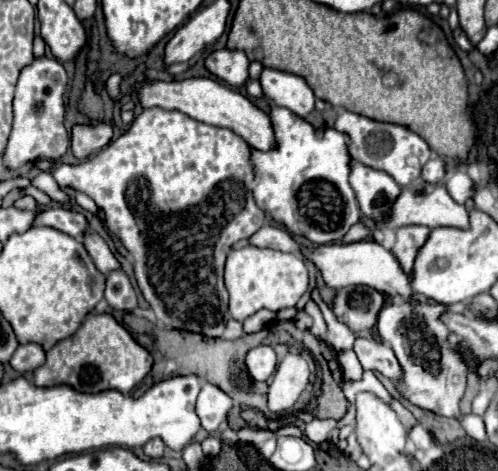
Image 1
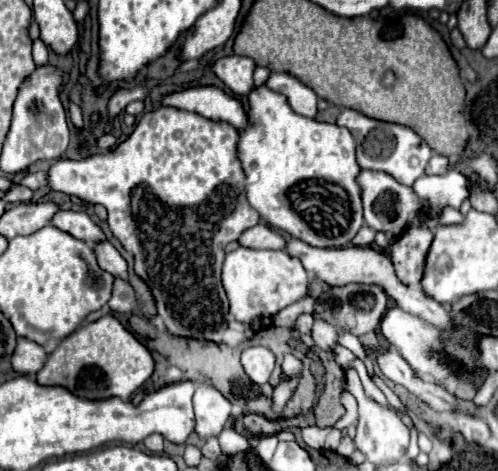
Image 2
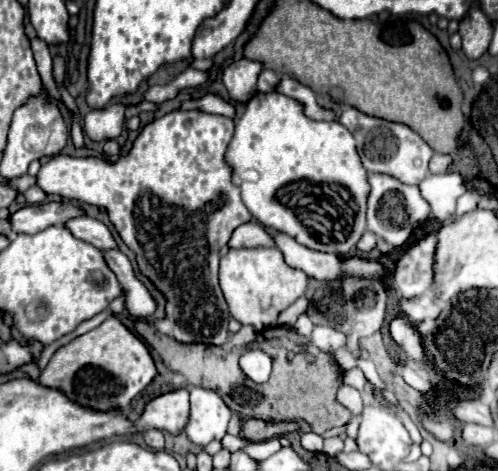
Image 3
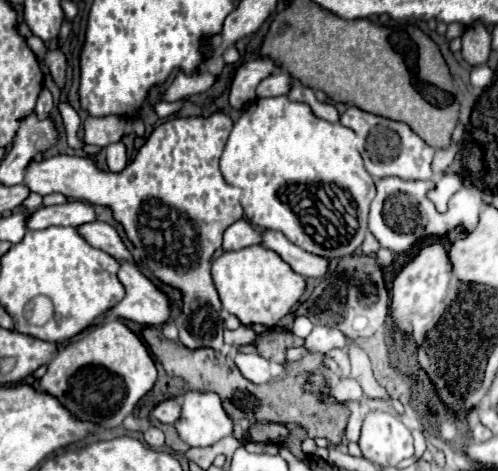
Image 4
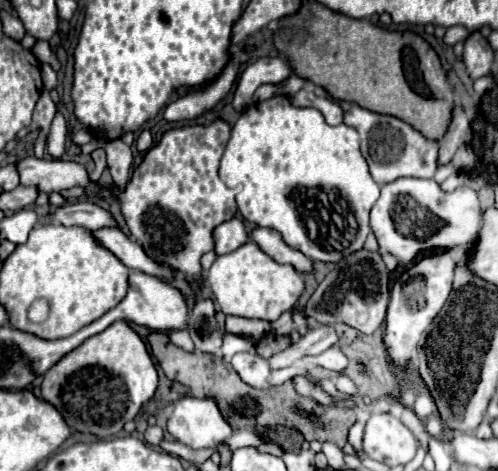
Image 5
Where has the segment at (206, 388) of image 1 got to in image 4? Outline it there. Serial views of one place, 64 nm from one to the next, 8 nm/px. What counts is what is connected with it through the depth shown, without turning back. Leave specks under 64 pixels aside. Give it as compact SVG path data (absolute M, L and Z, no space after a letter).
M186 392L184 396L180 396L180 406L180 420L176 420L174 428L180 440L184 440L188 446L212 446L224 436L232 434L232 420L224 412L220 396L216 396L214 392Z

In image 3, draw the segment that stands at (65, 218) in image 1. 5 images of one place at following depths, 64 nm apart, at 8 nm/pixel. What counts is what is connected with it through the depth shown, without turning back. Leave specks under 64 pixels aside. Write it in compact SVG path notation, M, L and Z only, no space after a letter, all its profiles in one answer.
M80 216L80 218L74 218L66 224L66 228L80 240L96 246L98 250L112 250L112 248L118 248L110 228L100 222L100 220L94 220L90 216Z

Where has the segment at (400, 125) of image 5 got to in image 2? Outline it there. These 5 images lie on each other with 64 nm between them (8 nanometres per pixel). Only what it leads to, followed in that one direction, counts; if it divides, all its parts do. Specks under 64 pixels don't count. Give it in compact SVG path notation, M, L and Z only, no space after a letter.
M344 108L336 120L338 126L344 126L356 138L356 160L364 170L380 170L394 176L400 184L412 186L422 174L432 156L430 146L408 126L390 124L382 120L368 118L356 110Z

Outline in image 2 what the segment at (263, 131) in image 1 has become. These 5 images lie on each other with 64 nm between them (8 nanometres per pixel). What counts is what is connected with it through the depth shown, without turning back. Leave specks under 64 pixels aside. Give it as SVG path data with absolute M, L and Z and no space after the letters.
M216 86L186 88L182 92L170 94L164 98L164 106L180 108L186 112L198 112L204 118L228 122L236 130L242 130L248 126L248 116L240 100L236 100L234 96L226 94Z

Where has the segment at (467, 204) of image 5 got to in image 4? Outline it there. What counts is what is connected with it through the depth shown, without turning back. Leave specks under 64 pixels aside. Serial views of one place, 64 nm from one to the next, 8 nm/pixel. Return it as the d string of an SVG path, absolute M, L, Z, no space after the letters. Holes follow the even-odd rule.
M384 178L376 180L378 194L372 200L370 206L370 232L376 236L382 248L392 250L394 254L406 254L410 252L418 242L426 238L436 240L450 240L452 236L464 236L464 232L472 232L478 224L480 214L480 190L470 186L458 190L450 202L446 212L438 212L430 198L426 196L428 190L434 188L432 180L400 180L400 178ZM462 226L462 232L456 232L456 228Z

